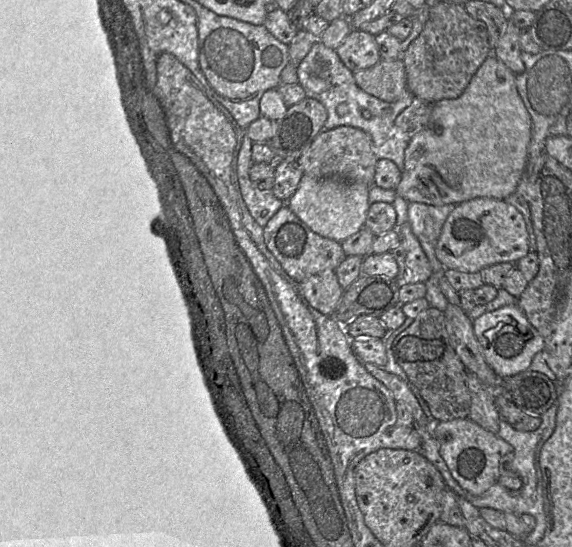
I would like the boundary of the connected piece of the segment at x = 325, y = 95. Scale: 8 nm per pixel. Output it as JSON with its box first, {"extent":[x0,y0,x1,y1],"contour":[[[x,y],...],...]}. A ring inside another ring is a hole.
{"extent":[297,39,425,170],"contour":[[[316,39],[315,42],[312,44],[308,54],[303,58],[303,60],[300,62],[300,64],[297,67],[297,76],[298,76],[298,83],[303,87],[306,97],[308,98],[313,98],[318,100],[319,102],[321,102],[326,110],[327,110],[327,120],[324,124],[324,129],[325,130],[329,130],[329,129],[333,129],[336,128],[338,126],[351,126],[351,127],[355,127],[355,128],[359,128],[363,131],[365,131],[366,133],[368,133],[371,136],[372,142],[373,142],[373,151],[375,153],[375,155],[378,157],[378,159],[389,159],[392,160],[397,167],[402,170],[403,166],[404,166],[404,156],[405,156],[405,149],[407,148],[411,138],[413,136],[409,136],[405,131],[403,131],[402,129],[400,129],[399,127],[397,127],[394,124],[394,121],[396,119],[396,117],[404,110],[406,109],[408,106],[410,106],[410,104],[413,102],[413,100],[420,100],[421,102],[425,102],[417,97],[414,97],[413,94],[406,90],[405,93],[401,96],[401,98],[395,102],[387,102],[384,100],[381,100],[379,98],[376,98],[368,93],[366,93],[365,91],[363,91],[361,88],[358,87],[358,85],[355,82],[355,79],[353,77],[353,72],[351,70],[349,70],[341,61],[341,59],[339,58],[339,56],[337,55],[336,51],[334,49],[328,48],[326,47],[319,39]],[[340,104],[347,104],[349,106],[349,111],[345,114],[345,115],[339,115],[337,112],[337,108]]]}

